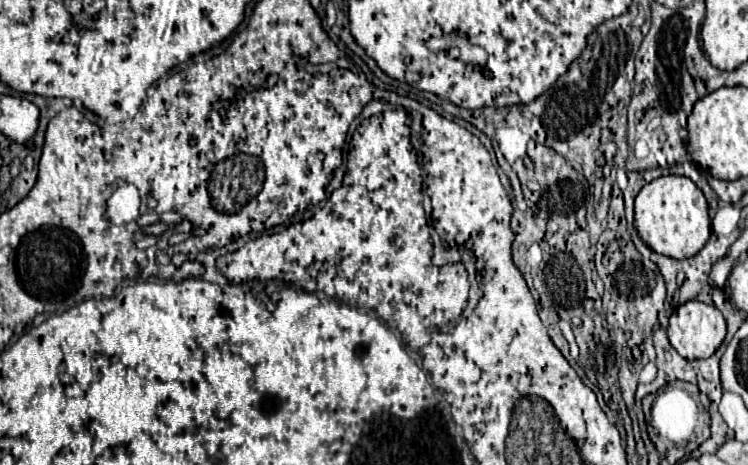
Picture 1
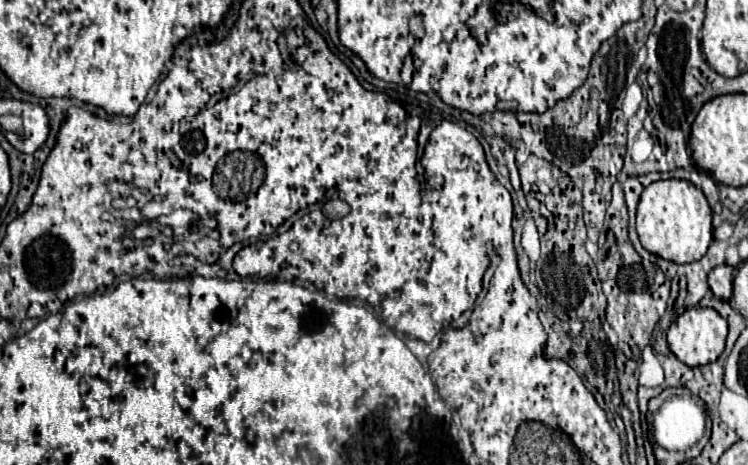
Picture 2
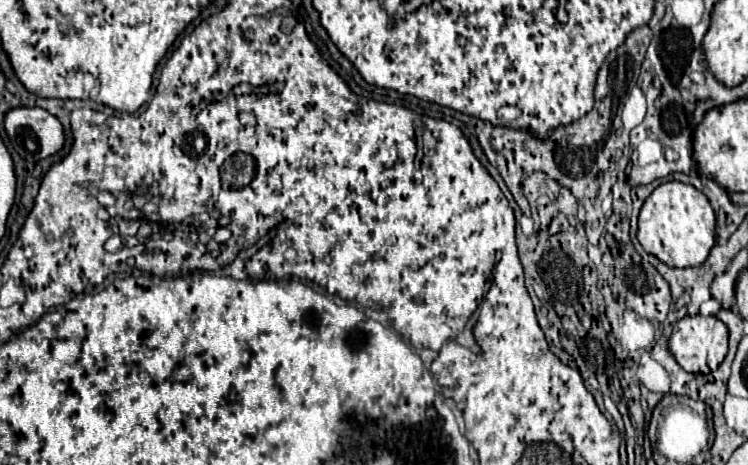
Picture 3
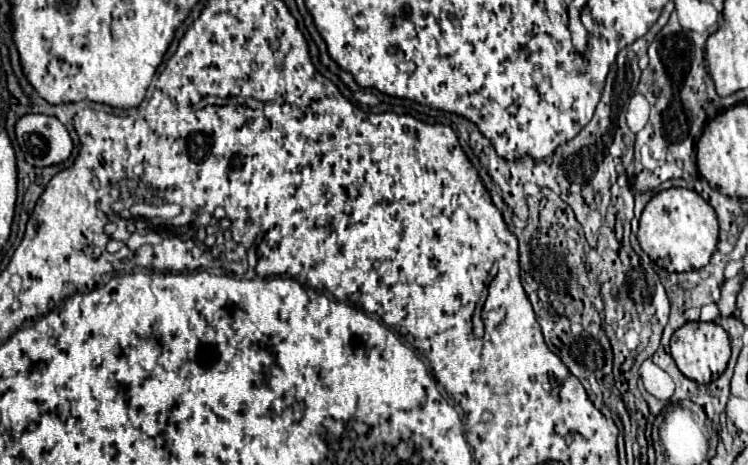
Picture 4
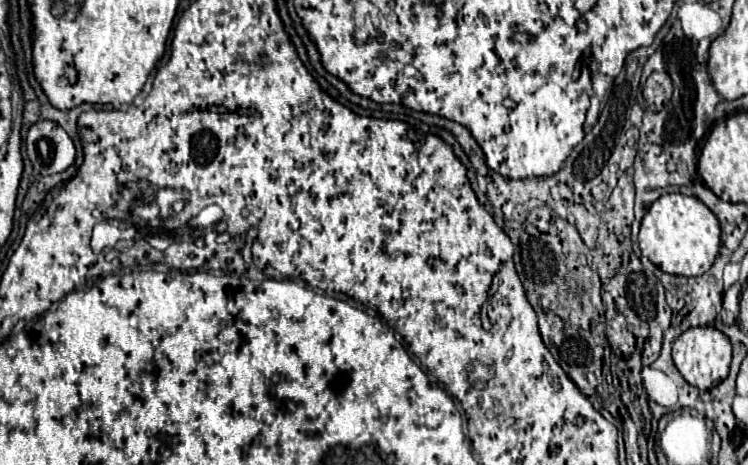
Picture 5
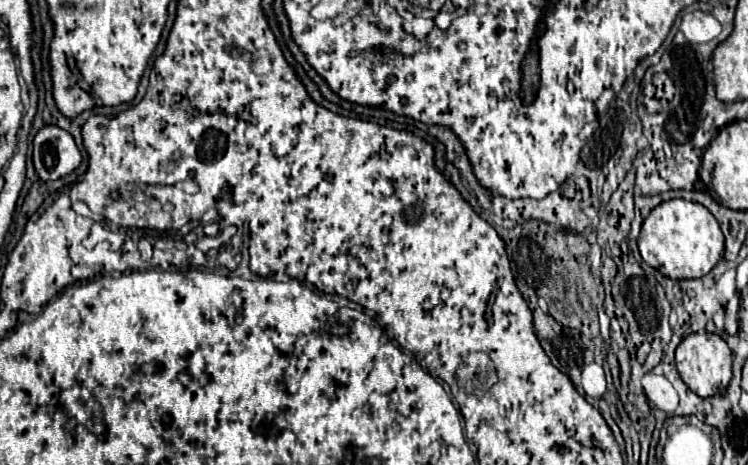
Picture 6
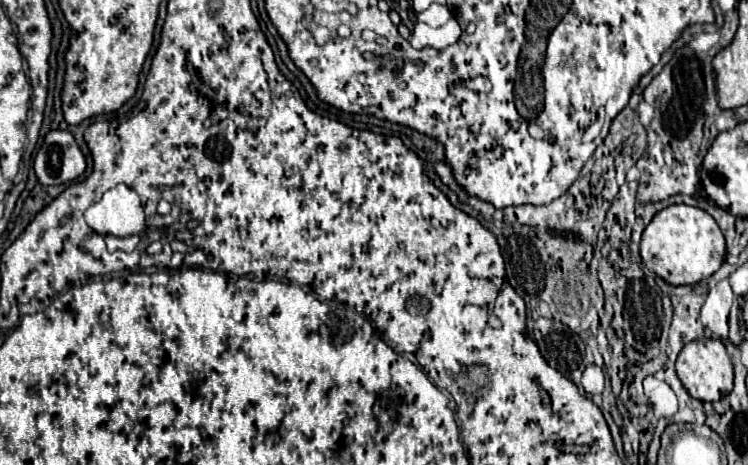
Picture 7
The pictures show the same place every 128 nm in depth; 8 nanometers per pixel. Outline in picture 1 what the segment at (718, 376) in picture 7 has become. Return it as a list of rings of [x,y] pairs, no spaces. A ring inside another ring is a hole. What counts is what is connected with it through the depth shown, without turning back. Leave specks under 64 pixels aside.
[[[690,300],[690,302],[678,306],[674,310],[674,314],[670,316],[670,326],[668,326],[670,344],[686,360],[710,358],[716,352],[716,348],[722,344],[724,336],[726,336],[726,320],[724,320],[722,312],[712,304]]]

